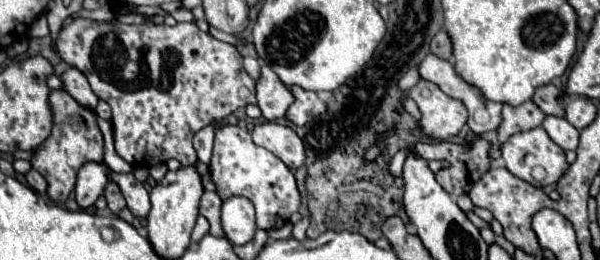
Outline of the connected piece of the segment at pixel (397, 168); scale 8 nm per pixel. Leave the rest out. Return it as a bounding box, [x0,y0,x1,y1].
[391,150,413,176]

